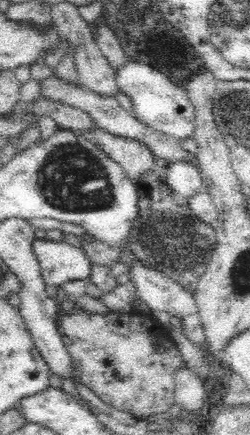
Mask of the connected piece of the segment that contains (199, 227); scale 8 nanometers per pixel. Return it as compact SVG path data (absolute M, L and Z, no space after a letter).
M158 169L138 177L138 214L131 226L126 248L133 252L144 266L151 266L163 272L174 283L180 284L187 292L196 292L200 277L204 274L212 251L216 248L215 227L200 220L189 205L179 205L172 198L172 192L159 182Z

